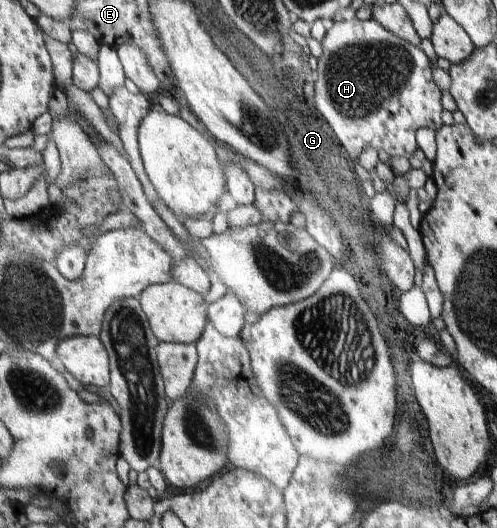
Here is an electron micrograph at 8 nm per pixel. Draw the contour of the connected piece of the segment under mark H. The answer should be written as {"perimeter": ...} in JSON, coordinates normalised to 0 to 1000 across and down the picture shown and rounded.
{"perimeter":[[[702,36],[674,44],[646,78],[650,100],[634,136],[634,188],[628,199],[660,231],[702,295],[720,299],[738,277],[773,284],[785,297],[829,295],[841,284],[837,250],[847,242],[889,244],[889,170],[869,148],[873,121],[843,87],[805,72],[759,38]]]}

